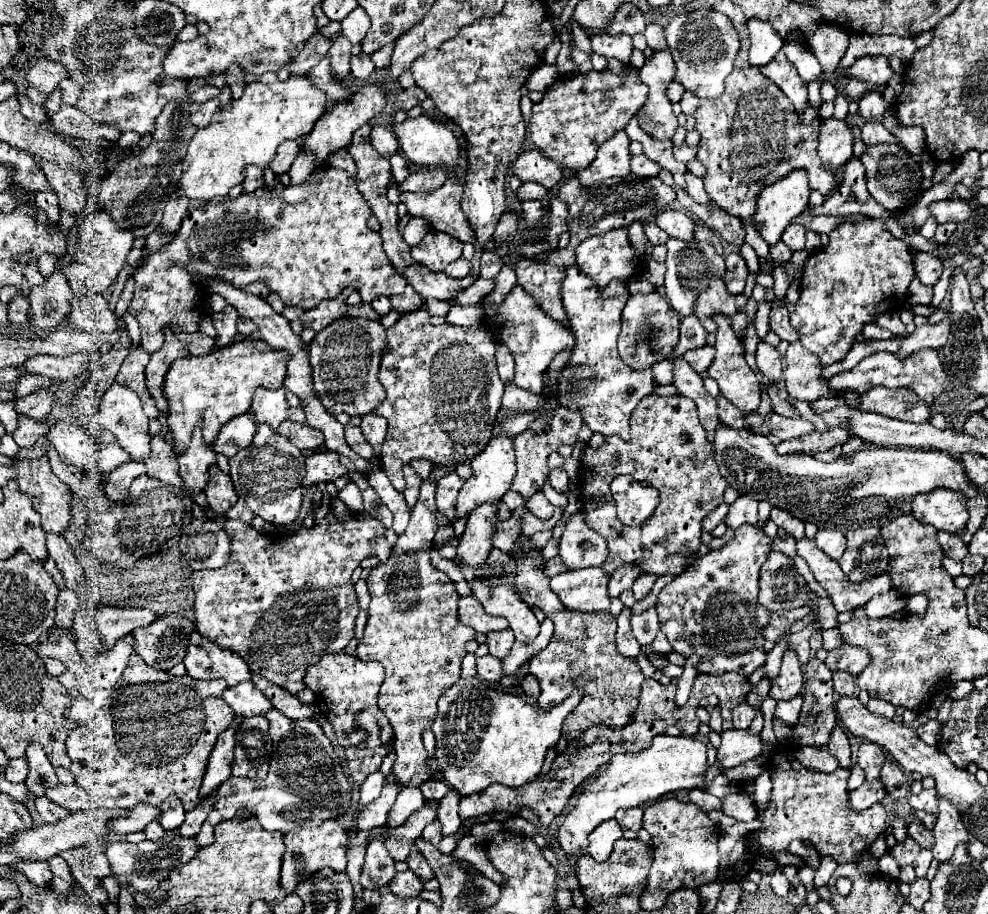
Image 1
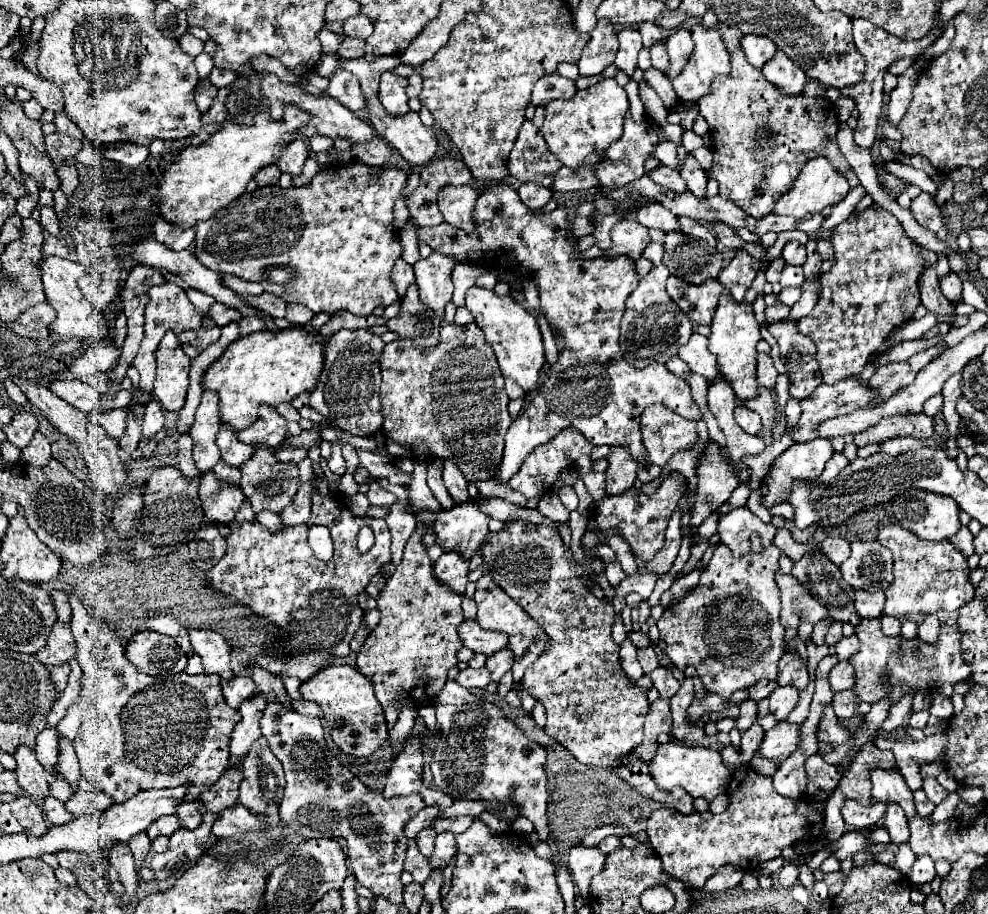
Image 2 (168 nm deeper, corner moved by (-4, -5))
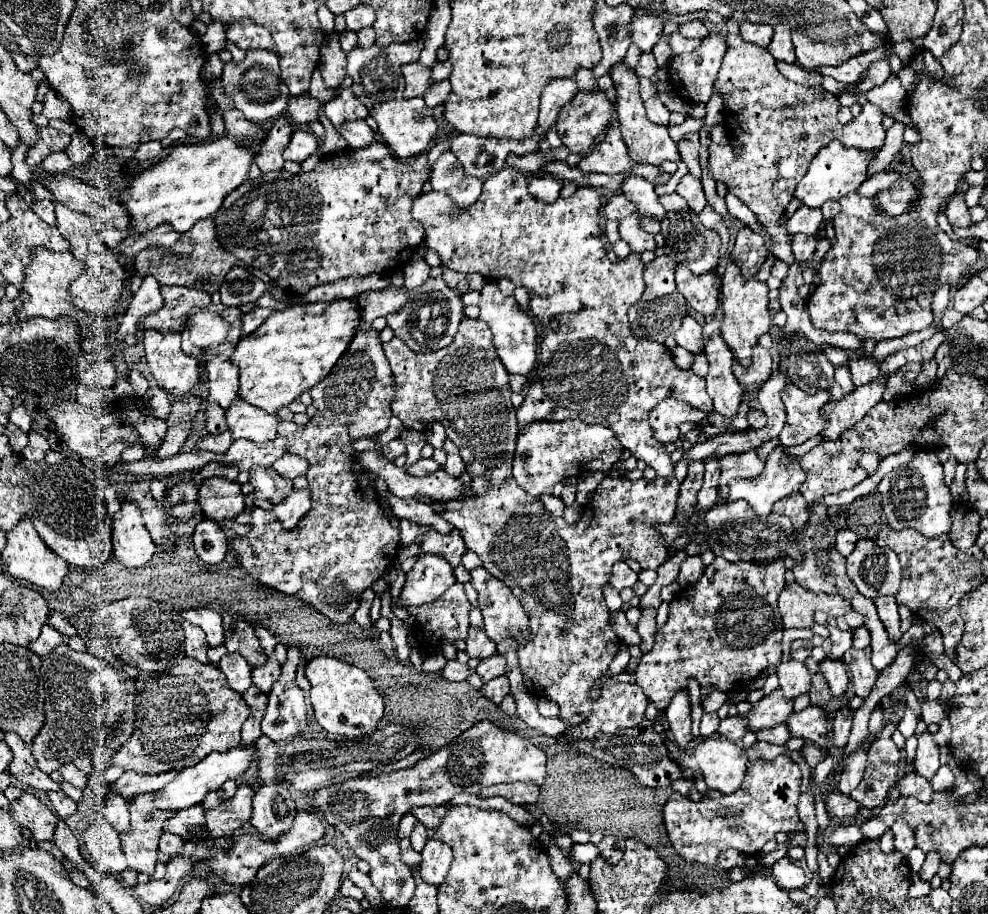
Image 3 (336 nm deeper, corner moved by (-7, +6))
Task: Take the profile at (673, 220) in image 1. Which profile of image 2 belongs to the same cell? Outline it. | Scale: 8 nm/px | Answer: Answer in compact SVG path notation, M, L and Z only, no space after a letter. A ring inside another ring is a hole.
M648 202L638 210L638 222L646 228L660 228L664 232L680 232L678 218L658 202Z

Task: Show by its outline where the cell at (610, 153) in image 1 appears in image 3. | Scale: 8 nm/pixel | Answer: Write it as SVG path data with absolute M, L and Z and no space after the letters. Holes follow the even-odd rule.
M619 61L617 65L613 65L609 69L609 77L613 79L613 85L615 85L617 95L619 95L617 115L619 115L621 135L623 135L623 139L627 143L627 149L629 149L629 157L637 163L649 163L649 165L655 165L655 167L659 167L663 161L681 161L677 145L669 137L667 127L655 125L645 117L645 107L643 107L643 101L639 97L639 79L635 75L635 69L631 69L623 61Z

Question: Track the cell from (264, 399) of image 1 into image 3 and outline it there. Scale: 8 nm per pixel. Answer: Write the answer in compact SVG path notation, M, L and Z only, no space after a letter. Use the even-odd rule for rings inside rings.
M235 399L227 409L225 417L233 439L249 439L253 443L263 443L277 437L279 419L275 415L263 413L261 409L255 409L243 399Z

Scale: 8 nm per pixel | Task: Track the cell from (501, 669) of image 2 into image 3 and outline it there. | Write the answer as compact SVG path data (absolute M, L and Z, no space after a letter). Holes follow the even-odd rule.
M495 653L493 657L483 659L483 661L479 663L479 667L475 669L475 673L477 673L485 683L491 681L491 679L495 679L495 677L499 677L499 675L503 675L503 673L505 673L505 657Z

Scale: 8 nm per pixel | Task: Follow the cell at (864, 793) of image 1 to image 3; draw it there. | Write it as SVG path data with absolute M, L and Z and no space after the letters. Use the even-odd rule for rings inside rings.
M831 793L825 797L825 809L829 813L829 817L853 817L857 815L857 809L859 809L859 803L853 801L851 797L845 797L841 793Z

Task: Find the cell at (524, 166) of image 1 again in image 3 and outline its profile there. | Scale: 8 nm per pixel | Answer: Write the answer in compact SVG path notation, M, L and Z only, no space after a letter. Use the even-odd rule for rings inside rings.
M613 119L613 125L607 133L607 137L597 145L597 149L585 157L579 163L581 171L587 173L627 173L635 167L637 163L631 161L631 157L627 155L627 145L619 133L619 125L617 119Z

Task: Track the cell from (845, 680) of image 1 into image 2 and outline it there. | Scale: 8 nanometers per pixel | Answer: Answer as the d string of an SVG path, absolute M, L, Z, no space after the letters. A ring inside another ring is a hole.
M844 690L844 692L836 692L834 694L834 712L840 720L846 720L846 718L852 718L858 710L858 698L856 698L856 692L854 690Z

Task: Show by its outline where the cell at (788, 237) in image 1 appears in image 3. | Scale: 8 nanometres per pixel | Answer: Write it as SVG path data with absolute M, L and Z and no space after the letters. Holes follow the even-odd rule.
M793 235L793 255L795 261L809 261L815 253L815 237L809 235Z

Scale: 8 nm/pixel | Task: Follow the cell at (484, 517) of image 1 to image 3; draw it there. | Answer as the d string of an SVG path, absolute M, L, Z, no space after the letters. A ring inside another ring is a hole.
M421 555L405 577L397 603L401 607L425 605L439 599L455 583L453 567L439 555Z

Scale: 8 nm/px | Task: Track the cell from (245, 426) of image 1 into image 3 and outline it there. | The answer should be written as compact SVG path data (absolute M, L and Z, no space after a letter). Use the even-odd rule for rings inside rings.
M225 431L221 435L207 435L201 443L195 445L195 451L213 451L213 453L225 453L231 445L231 431Z

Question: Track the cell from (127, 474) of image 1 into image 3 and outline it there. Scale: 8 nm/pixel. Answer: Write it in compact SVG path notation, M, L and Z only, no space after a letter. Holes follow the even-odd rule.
M125 501L113 521L113 557L125 567L145 567L155 555L155 545L143 525L139 507Z

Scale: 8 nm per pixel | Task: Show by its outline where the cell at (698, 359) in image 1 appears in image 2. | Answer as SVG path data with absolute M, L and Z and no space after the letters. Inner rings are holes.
M694 332L692 338L690 338L690 342L680 348L678 356L690 366L690 370L694 374L700 374L700 376L704 376L708 380L712 380L712 378L718 376L716 356L708 350L708 340L702 334Z

